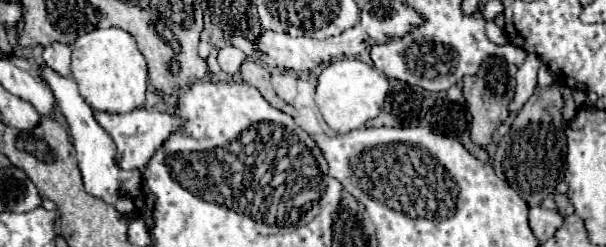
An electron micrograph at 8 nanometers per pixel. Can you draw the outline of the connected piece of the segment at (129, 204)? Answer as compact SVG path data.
M46 65L40 67L40 71L42 71L42 79L50 85L52 93L54 93L58 105L60 105L60 111L64 113L64 117L70 125L70 137L72 137L72 143L74 143L74 149L76 149L80 171L82 171L84 189L88 193L92 193L94 197L100 197L100 199L108 201L122 215L140 211L144 207L144 197L140 193L142 175L136 169L134 171L124 171L116 165L116 145L110 139L110 135L96 121L92 107L78 93L76 81L72 77L62 77L60 73L56 73L54 69L50 69Z

